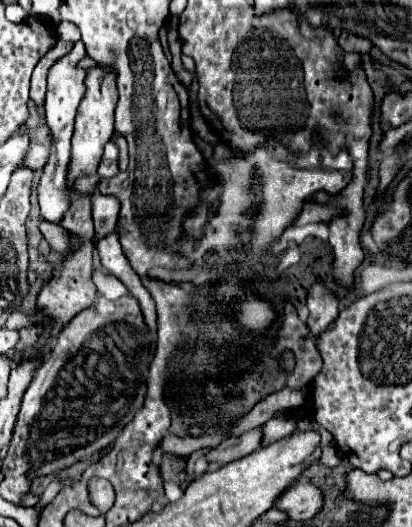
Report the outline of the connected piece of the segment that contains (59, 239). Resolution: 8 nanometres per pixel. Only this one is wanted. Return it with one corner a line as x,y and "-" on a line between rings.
40,222
38,228
40,228
42,236
46,238
46,242
52,246
52,250
56,250
56,252
60,252
60,254
66,254
66,252
70,250
72,240
70,240
70,236
62,230
60,224
56,226
56,224
50,224
50,222

